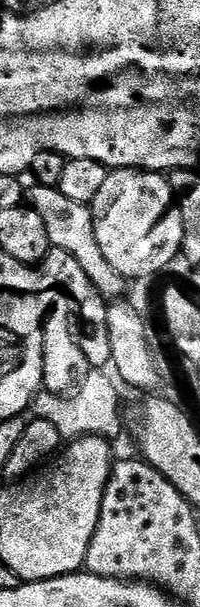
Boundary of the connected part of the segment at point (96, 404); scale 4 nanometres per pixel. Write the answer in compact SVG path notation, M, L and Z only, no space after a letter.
M104 370L89 371L86 382L82 382L71 396L55 396L41 391L31 406L35 419L51 422L60 437L68 442L82 436L101 436L109 442L115 441L120 432L120 396L116 393L117 381L108 374Z

